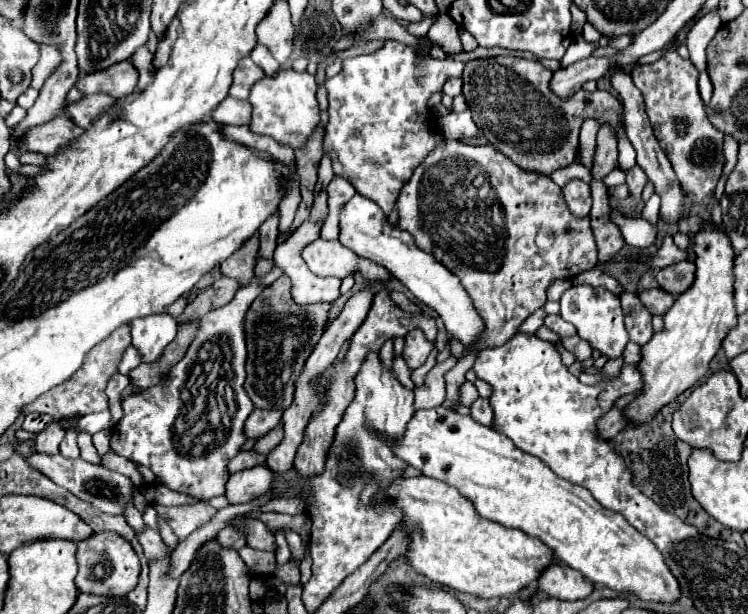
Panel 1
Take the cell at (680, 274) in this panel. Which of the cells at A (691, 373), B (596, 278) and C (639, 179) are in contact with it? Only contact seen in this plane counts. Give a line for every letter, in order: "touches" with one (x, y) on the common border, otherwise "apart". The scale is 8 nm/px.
A: touches (693, 280)
B: apart
C: apart

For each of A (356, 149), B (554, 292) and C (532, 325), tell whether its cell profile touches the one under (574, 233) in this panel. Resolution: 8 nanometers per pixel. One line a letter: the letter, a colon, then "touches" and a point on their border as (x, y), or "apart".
A: touches (414, 169)
B: touches (551, 283)
C: touches (527, 318)

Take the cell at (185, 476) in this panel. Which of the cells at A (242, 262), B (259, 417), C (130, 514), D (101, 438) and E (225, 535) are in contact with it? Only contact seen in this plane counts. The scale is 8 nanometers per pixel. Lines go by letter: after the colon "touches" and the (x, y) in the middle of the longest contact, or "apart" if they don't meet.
A: touches (248, 281)
B: touches (245, 422)
C: apart
D: touches (109, 441)
E: apart

